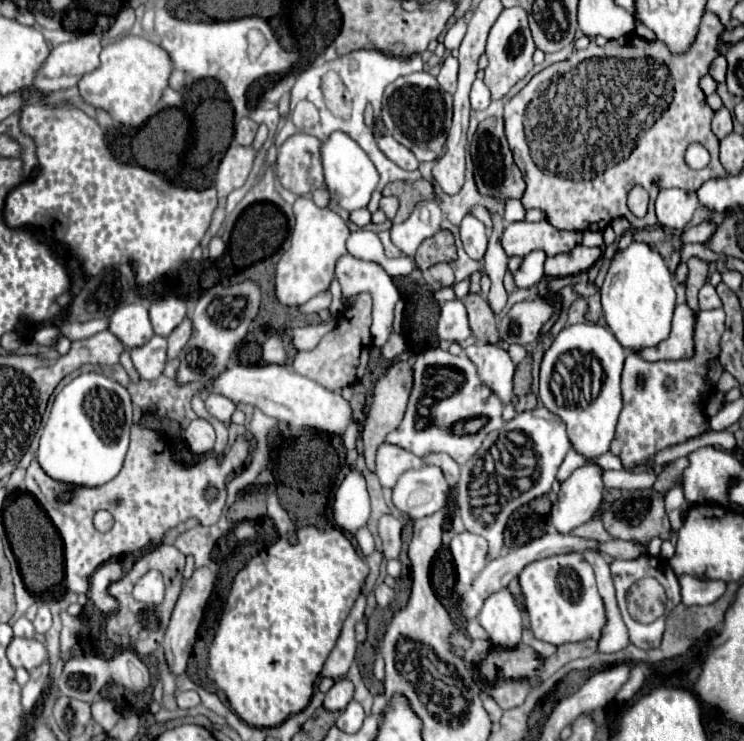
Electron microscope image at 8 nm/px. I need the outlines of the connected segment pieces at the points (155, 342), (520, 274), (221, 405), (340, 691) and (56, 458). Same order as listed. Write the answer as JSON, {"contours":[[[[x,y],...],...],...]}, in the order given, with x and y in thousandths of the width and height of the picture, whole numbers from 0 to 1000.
{"contours":[[[[206,453],[198,464],[173,472],[173,478],[190,510],[214,510],[224,489],[224,459],[219,453]]],[[[716,337],[708,345],[703,345],[698,364],[690,370],[695,389],[711,389],[711,386],[724,383],[727,375],[733,372],[733,367],[730,367],[733,351],[735,351],[735,343],[730,337]]],[[[278,532],[276,534],[276,548],[278,548],[278,556],[286,561],[286,564],[292,564],[292,567],[297,567],[297,570],[308,570],[310,567],[310,559],[316,556],[316,545],[308,540],[308,537],[302,537],[302,534],[297,534],[297,532]]],[[[458,915],[458,918],[450,918],[448,928],[437,937],[437,947],[434,953],[440,958],[461,958],[474,942],[474,920],[466,918],[466,915]]],[[[112,502],[98,510],[77,534],[55,586],[50,621],[74,648],[93,653],[117,653],[120,659],[152,648],[173,602],[173,578],[179,572],[176,537],[171,524],[130,502]]]]}

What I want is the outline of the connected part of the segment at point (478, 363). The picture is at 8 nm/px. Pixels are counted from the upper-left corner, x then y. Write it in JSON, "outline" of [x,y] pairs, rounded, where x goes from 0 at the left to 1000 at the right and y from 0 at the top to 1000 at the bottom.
{"outline":[[[636,464],[625,470],[625,478],[641,497],[647,516],[665,532],[676,545],[684,545],[690,537],[690,502],[692,491],[684,483],[681,472],[663,464]]]}

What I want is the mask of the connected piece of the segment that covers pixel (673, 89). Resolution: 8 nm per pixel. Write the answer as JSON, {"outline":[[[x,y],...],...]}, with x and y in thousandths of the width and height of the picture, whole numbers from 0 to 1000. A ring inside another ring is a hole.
{"outline":[[[948,16],[934,54],[918,73],[902,73],[902,67],[891,57],[867,57],[853,46],[835,51],[835,57],[819,54],[813,65],[784,49],[773,57],[770,86],[741,86],[719,100],[711,113],[679,140],[676,154],[679,184],[690,205],[690,216],[708,248],[700,267],[706,283],[727,283],[735,300],[749,310],[810,313],[827,294],[843,294],[851,308],[872,308],[883,302],[878,275],[886,259],[886,248],[894,246],[894,254],[940,256],[942,248],[956,238],[977,238],[974,227],[966,219],[966,189],[956,178],[958,148],[950,143],[948,127],[937,113],[940,105],[953,97],[956,81],[974,65],[966,57],[969,40],[972,32],[966,30],[966,24],[958,16]],[[931,192],[940,192],[956,202],[956,219],[945,229],[929,229],[921,219],[921,202]],[[856,248],[864,251],[875,265],[872,283],[864,294],[853,294],[843,281],[843,259]]]}

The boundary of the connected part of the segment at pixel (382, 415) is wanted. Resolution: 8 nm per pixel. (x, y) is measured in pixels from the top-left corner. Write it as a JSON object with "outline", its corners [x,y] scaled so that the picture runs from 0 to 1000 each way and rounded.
{"outline":[[[539,486],[539,489],[528,491],[520,499],[520,505],[507,516],[496,564],[493,564],[493,572],[488,580],[488,599],[491,599],[493,610],[504,610],[509,605],[509,599],[515,599],[515,588],[520,588],[520,583],[531,580],[539,572],[552,524],[555,524],[555,486]]]}

